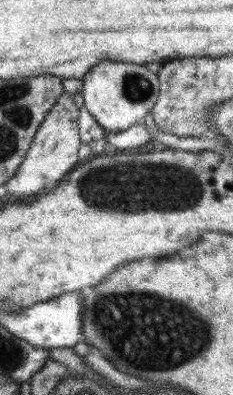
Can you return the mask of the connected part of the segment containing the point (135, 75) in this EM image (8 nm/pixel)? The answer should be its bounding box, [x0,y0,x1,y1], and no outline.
[82,60,159,132]

